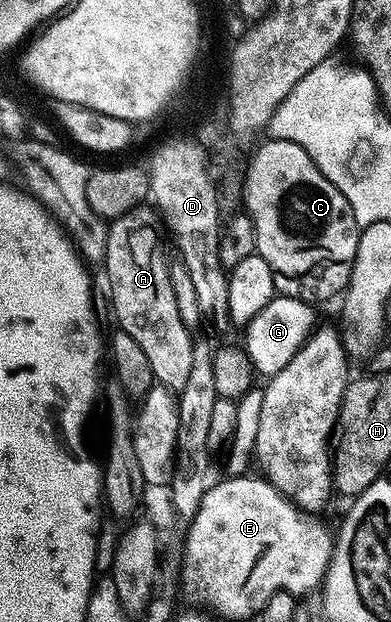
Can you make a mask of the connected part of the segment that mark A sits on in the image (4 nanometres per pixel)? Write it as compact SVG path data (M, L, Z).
M140 206L130 208L128 212L110 221L107 229L107 245L102 267L107 268L107 288L111 291L111 308L115 311L118 331L129 334L145 358L149 358L149 366L153 366L156 381L162 387L180 390L187 384L189 372L193 366L196 353L192 333L181 322L181 314L177 314L177 298L173 294L171 281L172 265L167 264L167 256L163 253L163 236L161 230L161 216L154 207Z

